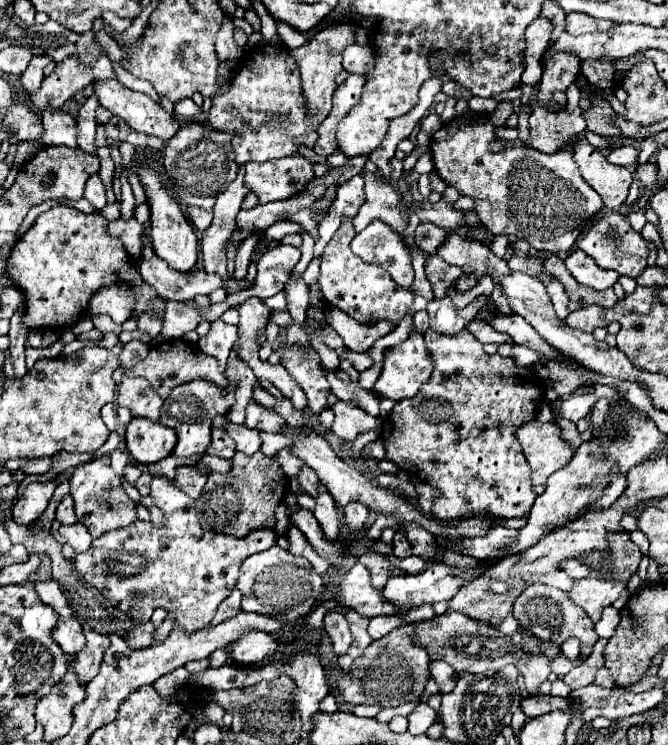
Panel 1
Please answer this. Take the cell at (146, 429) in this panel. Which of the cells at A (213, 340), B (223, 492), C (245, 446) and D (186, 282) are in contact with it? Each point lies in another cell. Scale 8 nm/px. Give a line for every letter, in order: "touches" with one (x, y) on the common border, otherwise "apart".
A: apart
B: apart
C: apart
D: apart

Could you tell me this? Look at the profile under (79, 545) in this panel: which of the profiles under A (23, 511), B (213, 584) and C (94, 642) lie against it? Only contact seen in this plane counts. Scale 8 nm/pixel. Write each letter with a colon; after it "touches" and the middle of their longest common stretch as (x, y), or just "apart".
A: apart
B: touches (87, 548)
C: apart

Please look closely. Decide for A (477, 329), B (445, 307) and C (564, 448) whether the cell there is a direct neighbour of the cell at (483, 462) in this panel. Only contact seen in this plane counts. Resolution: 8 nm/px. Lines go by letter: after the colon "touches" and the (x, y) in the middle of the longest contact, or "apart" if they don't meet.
A: touches (474, 336)
B: touches (445, 334)
C: touches (524, 455)

